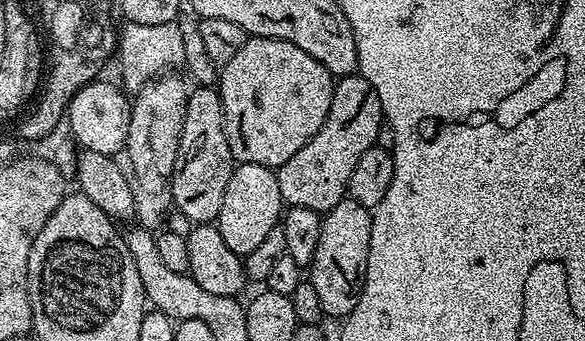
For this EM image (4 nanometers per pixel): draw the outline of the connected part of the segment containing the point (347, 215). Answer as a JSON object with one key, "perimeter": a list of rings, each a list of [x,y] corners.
{"perimeter":[[[349,198],[341,200],[332,210],[322,216],[320,242],[308,269],[308,279],[320,294],[323,313],[327,317],[345,318],[356,306],[366,281],[368,254],[372,242],[371,209]]]}

